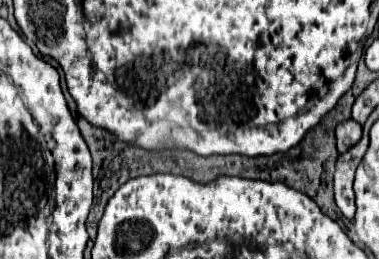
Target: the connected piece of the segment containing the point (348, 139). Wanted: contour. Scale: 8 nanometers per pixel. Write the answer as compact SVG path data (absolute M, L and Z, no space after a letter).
M347 120L343 124L337 126L337 150L347 152L349 148L353 148L353 144L357 144L361 140L361 126L355 120Z

